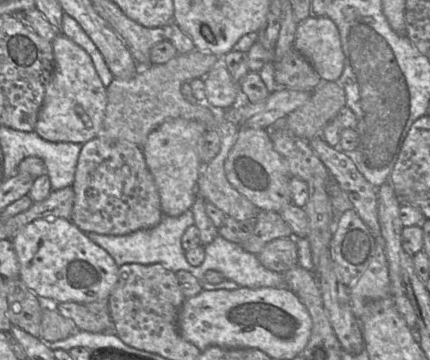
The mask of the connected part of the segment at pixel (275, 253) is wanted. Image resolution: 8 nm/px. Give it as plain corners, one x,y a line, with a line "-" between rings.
274,239
264,246
257,258
266,269
283,274
298,265
296,239

